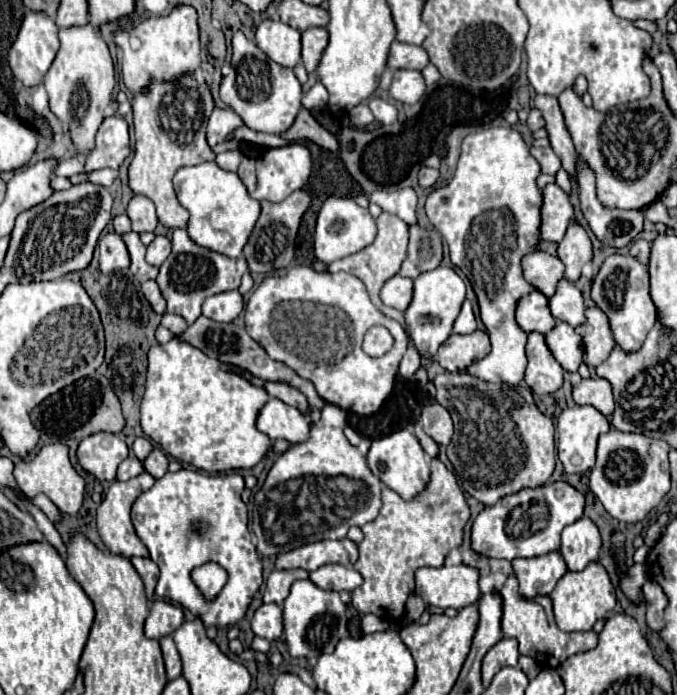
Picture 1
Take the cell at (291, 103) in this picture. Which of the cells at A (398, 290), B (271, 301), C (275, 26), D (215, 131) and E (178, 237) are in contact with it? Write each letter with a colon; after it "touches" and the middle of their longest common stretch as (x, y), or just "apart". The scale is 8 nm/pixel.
A: apart
B: apart
C: touches (270, 57)
D: touches (236, 113)
E: apart

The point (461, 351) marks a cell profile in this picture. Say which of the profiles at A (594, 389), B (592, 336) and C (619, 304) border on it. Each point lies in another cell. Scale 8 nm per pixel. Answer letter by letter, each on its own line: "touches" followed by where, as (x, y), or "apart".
A: apart
B: apart
C: apart

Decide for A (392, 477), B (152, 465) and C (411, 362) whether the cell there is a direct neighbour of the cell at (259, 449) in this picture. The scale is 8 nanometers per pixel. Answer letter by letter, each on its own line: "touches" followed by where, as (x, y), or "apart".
A: apart
B: touches (163, 450)
C: apart

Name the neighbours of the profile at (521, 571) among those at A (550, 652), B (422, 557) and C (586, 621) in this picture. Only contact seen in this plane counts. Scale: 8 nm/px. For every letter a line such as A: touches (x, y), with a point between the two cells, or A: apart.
A: touches (524, 595)
B: apart
C: touches (557, 581)

